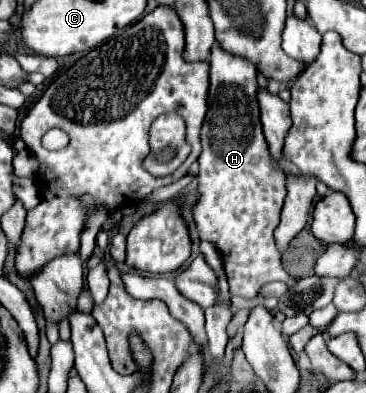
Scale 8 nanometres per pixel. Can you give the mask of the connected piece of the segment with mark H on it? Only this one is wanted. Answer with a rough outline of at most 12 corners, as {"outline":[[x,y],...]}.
{"outline":[[211,47],[193,215],[231,293],[295,279],[255,65]]}

